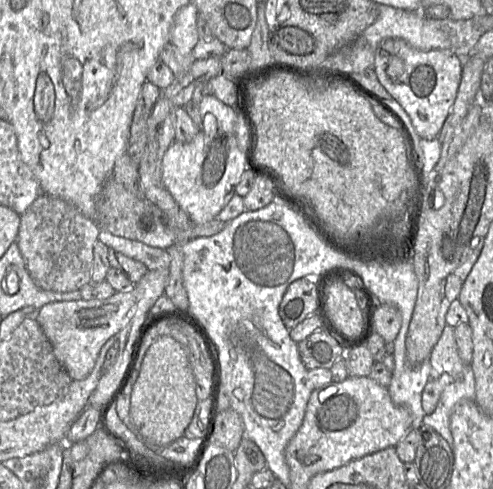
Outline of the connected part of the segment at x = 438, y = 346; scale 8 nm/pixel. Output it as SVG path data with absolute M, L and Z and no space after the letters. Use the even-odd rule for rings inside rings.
M447 325L444 327L441 337L433 347L429 356L431 364L431 372L428 380L439 379L443 374L450 376L450 382L443 389L439 402L429 415L425 415L422 425L432 427L439 433L451 446L453 437L450 430L450 417L456 405L462 400L475 400L475 378L471 365L465 364L458 354L457 344L454 338L454 328Z

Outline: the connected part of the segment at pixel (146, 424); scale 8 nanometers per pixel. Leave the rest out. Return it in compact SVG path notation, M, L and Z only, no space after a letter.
M170 336L158 337L148 348L131 394L130 415L145 444L166 446L183 436L197 405L193 372L182 345Z

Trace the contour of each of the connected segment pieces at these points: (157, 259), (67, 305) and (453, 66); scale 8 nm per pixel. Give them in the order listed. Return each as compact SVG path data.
M100 230L97 239L108 248L142 262L148 270L169 269L170 267L170 256L164 249L113 235L107 230Z
M133 287L104 300L94 298L48 303L39 310L37 322L49 339L58 362L73 381L78 381L91 373L102 346L127 324L135 305Z
M386 38L375 49L372 69L382 86L408 114L416 134L431 140L438 136L455 101L463 62L464 59L448 49L421 51L403 39Z

